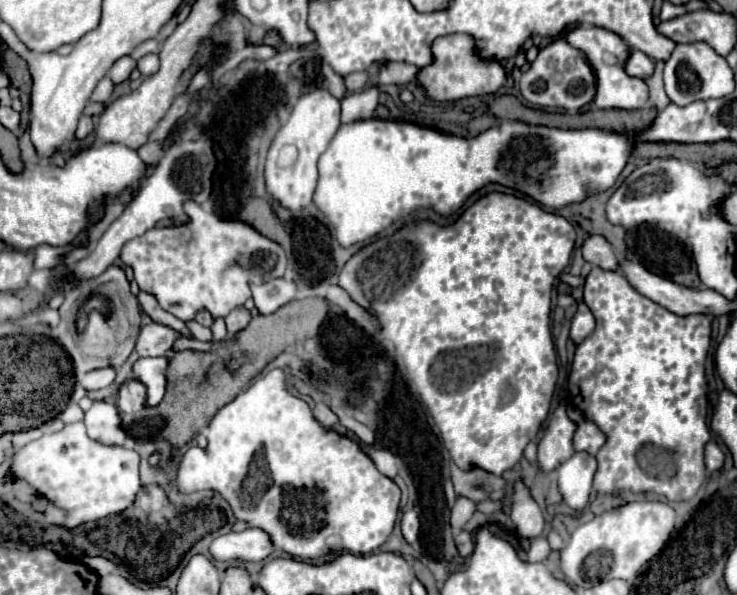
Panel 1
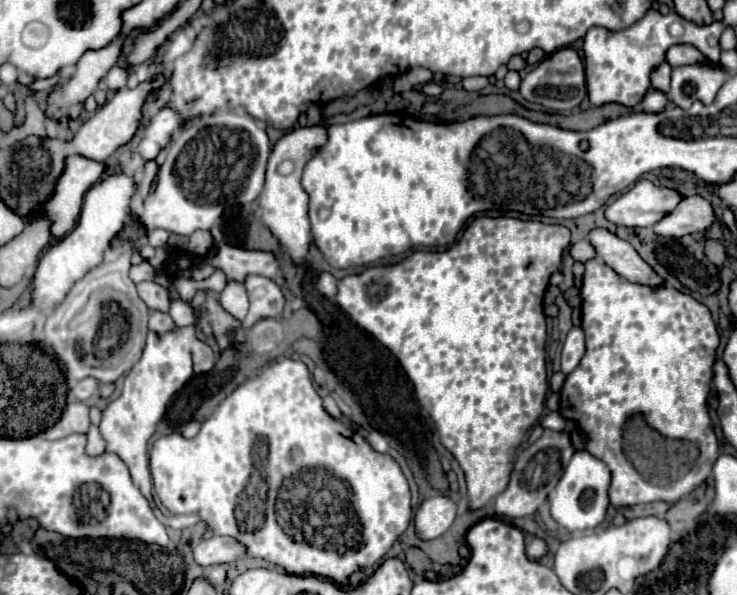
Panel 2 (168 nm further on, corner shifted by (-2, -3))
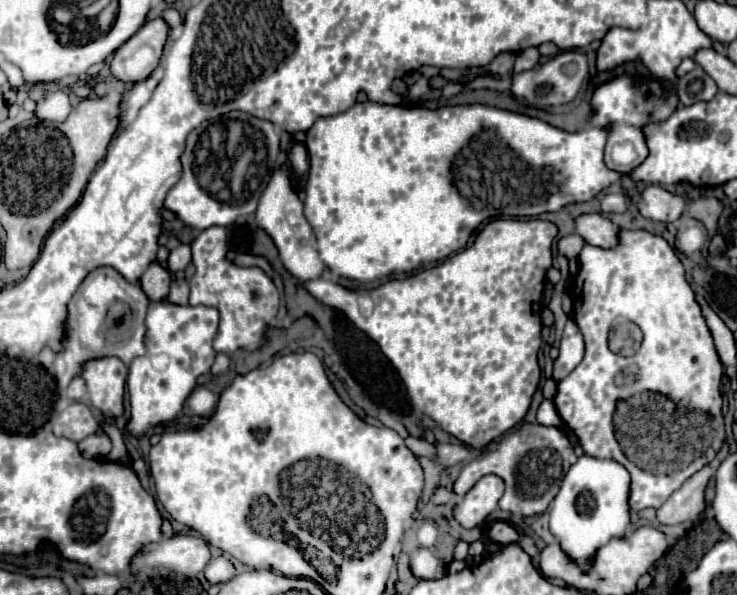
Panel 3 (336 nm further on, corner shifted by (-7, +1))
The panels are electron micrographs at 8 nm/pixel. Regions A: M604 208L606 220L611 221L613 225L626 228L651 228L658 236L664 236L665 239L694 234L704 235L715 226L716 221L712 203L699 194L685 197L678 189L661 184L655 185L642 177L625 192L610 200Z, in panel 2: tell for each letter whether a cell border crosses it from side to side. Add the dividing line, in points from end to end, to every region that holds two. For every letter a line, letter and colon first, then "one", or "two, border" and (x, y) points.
A: two, border (685, 198), (668, 214), (652, 229)

